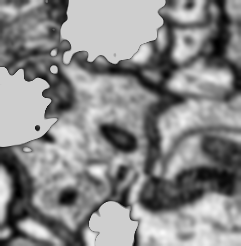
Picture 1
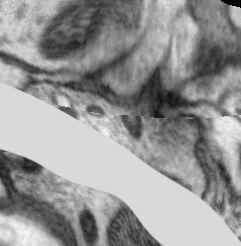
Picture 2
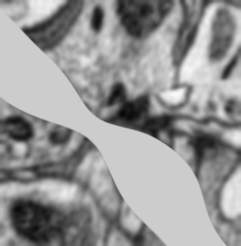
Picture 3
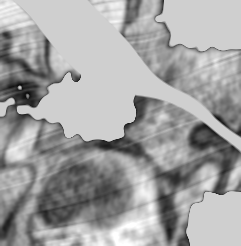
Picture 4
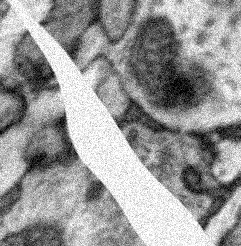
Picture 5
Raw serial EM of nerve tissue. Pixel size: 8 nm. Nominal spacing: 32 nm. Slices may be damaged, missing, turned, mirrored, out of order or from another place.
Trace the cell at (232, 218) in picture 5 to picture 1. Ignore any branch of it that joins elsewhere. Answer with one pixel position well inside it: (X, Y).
(31, 228)

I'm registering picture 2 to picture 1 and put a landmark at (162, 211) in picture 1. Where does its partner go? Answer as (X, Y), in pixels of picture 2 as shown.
(38, 37)

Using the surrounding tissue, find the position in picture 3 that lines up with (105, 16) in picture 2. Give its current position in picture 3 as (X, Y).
(58, 223)

